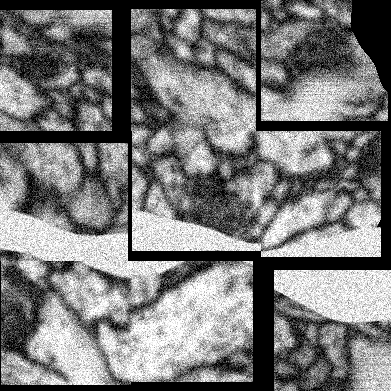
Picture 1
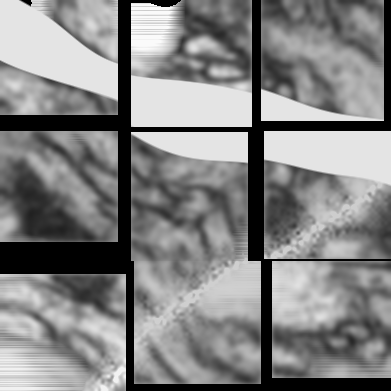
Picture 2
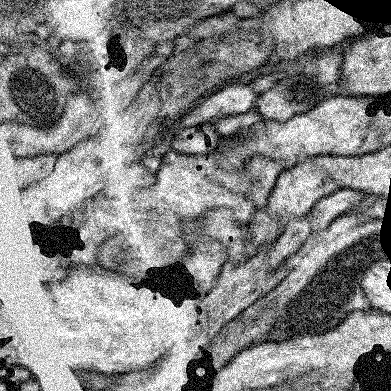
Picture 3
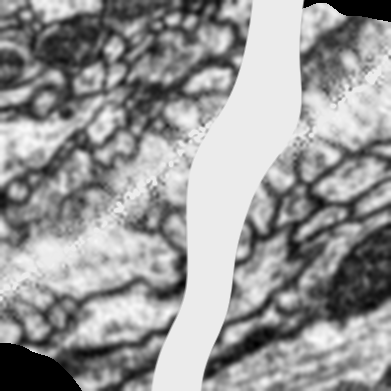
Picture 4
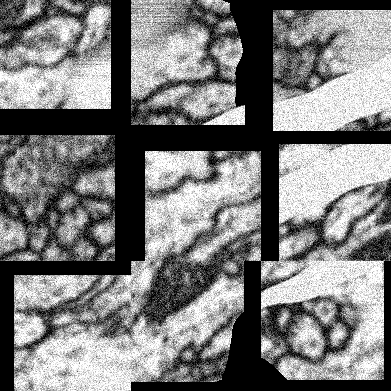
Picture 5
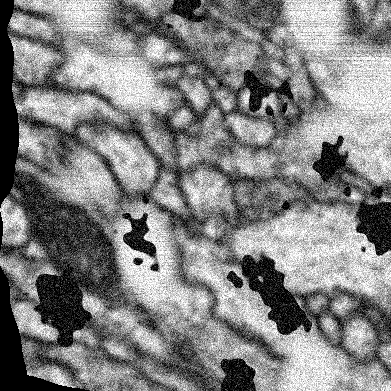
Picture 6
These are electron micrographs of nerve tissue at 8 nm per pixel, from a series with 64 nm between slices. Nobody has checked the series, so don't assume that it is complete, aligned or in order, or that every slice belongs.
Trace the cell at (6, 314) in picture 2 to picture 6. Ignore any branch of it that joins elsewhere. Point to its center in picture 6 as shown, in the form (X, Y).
(25, 318)

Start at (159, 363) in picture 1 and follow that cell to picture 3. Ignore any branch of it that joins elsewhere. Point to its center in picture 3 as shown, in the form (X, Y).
(115, 325)

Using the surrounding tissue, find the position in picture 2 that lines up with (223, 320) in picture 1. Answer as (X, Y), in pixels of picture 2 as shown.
(287, 303)

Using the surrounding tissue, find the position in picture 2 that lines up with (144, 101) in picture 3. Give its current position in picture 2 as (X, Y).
(281, 26)

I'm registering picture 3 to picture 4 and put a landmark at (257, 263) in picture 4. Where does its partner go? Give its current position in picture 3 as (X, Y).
(220, 295)

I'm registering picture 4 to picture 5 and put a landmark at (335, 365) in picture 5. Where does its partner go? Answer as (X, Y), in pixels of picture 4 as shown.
(58, 351)

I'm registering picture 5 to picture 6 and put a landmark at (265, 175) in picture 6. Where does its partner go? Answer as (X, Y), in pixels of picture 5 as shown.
(283, 47)

